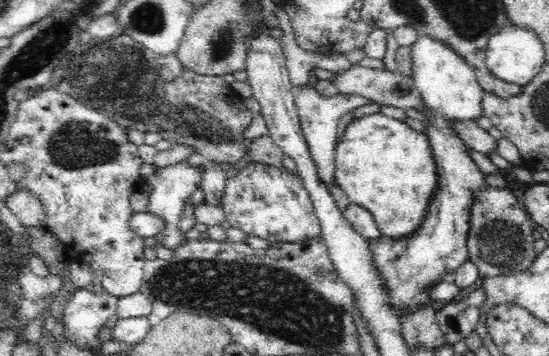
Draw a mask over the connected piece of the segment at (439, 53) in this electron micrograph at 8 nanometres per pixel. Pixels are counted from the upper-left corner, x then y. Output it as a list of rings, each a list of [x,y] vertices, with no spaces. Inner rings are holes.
[[[419,35],[412,48],[413,72],[412,78],[415,87],[420,91],[426,111],[431,115],[426,124],[427,140],[430,143],[431,151],[439,173],[439,184],[435,190],[435,196],[431,198],[427,206],[427,214],[423,225],[409,237],[405,238],[387,238],[382,235],[377,238],[375,246],[371,246],[371,257],[375,263],[375,269],[383,275],[387,293],[391,297],[391,305],[395,313],[399,315],[409,311],[417,311],[421,307],[426,307],[433,302],[428,293],[428,288],[440,280],[451,280],[453,273],[458,266],[469,261],[467,237],[471,230],[470,204],[472,198],[481,187],[486,187],[484,174],[477,167],[475,162],[469,157],[469,148],[459,138],[459,135],[451,129],[453,122],[465,122],[481,118],[483,116],[483,96],[485,92],[481,89],[476,72],[467,65],[467,61],[457,54],[457,51],[451,49],[451,46],[443,41],[439,41],[429,35]]]

